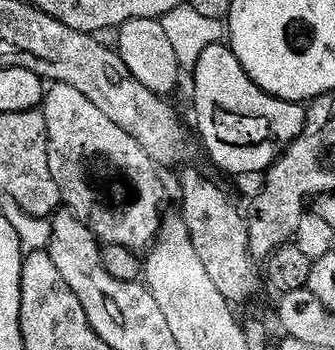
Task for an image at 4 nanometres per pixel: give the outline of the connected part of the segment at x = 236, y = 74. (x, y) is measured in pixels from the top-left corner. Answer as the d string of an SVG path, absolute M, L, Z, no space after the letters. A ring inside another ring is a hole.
M220 44L218 46L205 48L205 52L201 52L201 60L197 60L193 77L195 77L195 122L199 125L199 138L203 141L203 146L207 149L207 154L211 157L211 162L217 169L224 170L227 174L247 174L251 170L251 158L259 158L259 162L263 165L263 168L270 167L275 159L281 157L284 150L291 147L293 140L297 140L297 136L301 136L301 128L305 128L305 120L307 119L306 109L298 102L286 102L283 98L274 98L271 94L266 94L266 92L247 75L243 65L237 60L235 53L231 51L230 45Z

